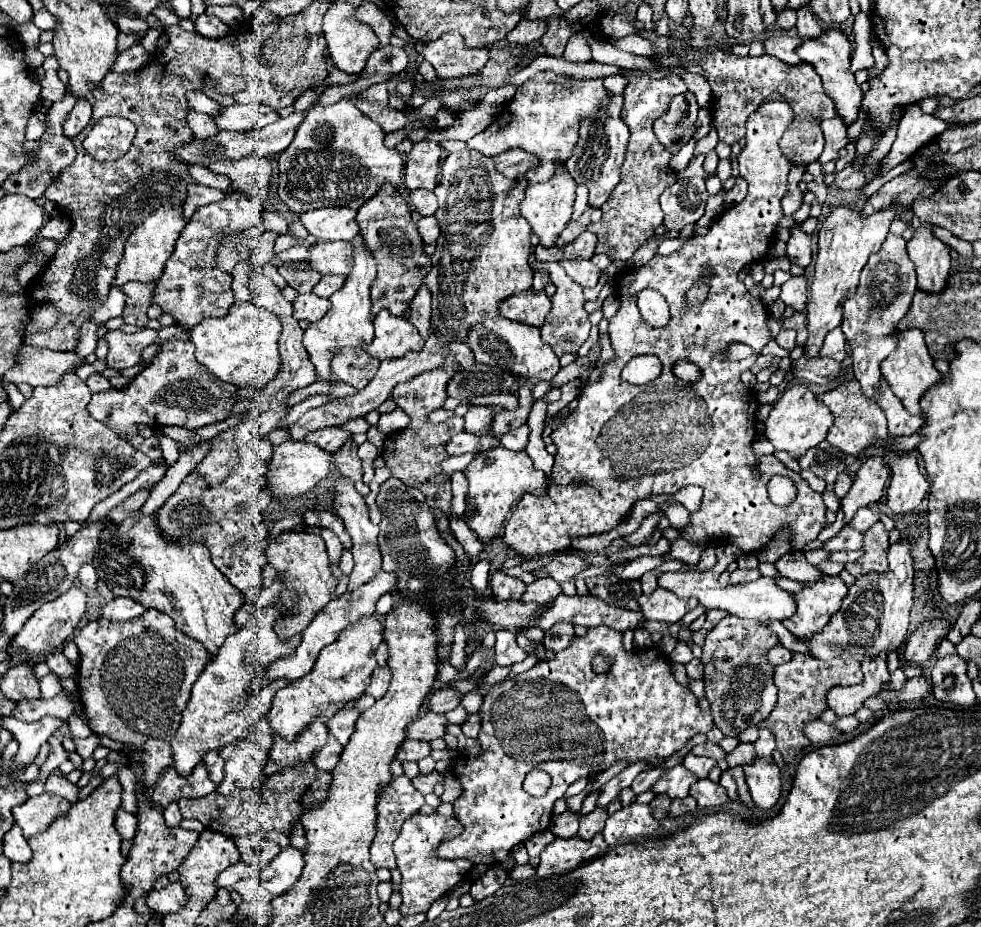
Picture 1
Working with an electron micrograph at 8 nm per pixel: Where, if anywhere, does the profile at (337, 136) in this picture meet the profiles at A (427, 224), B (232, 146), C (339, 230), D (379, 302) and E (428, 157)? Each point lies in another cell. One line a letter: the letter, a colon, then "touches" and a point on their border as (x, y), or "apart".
A: apart
B: touches (295, 134)
C: touches (328, 206)
D: touches (379, 192)
E: touches (403, 173)

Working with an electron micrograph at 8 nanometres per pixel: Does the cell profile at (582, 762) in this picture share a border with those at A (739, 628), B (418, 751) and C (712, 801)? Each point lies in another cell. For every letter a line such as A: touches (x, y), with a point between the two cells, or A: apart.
A: touches (712, 718)
B: apart
C: apart

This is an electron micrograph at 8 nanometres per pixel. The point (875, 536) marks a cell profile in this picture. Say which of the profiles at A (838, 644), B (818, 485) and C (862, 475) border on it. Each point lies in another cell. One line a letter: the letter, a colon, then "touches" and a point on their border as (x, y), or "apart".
A: touches (878, 572)
B: apart
C: apart

